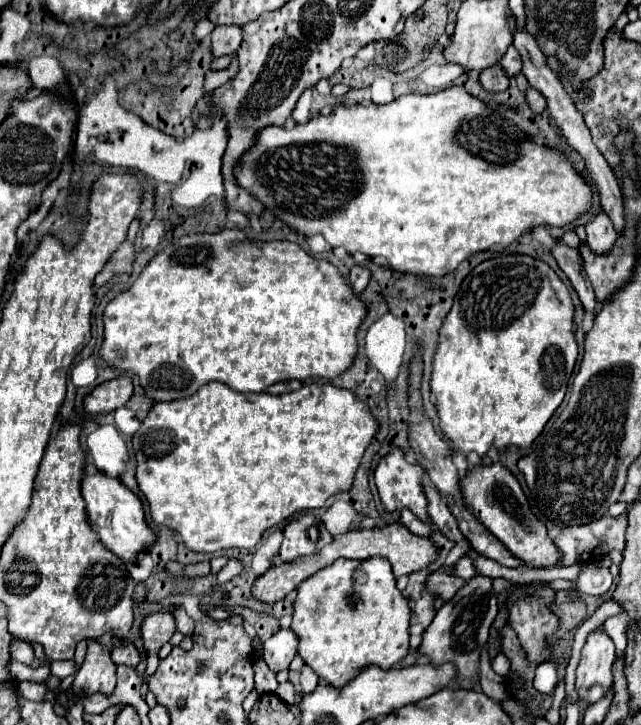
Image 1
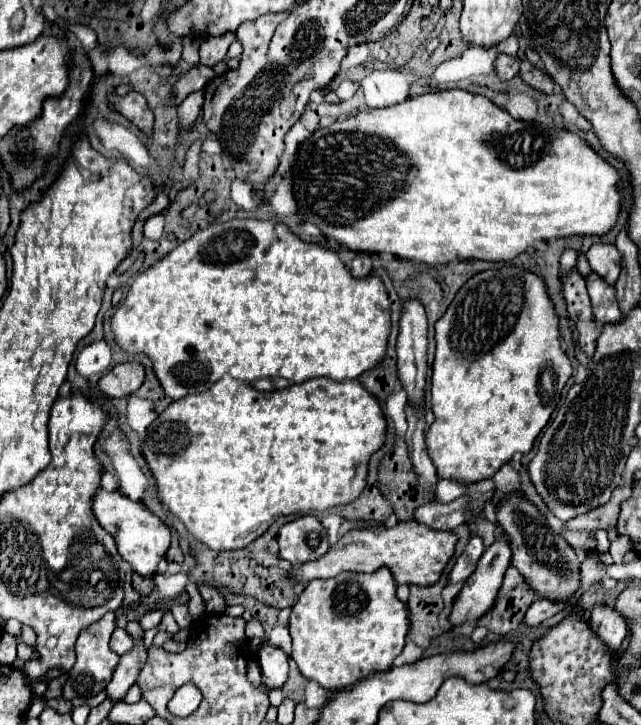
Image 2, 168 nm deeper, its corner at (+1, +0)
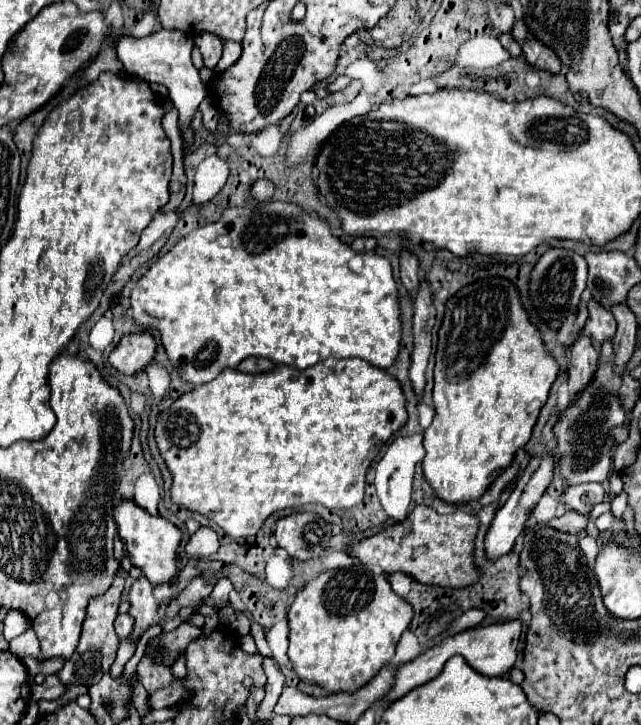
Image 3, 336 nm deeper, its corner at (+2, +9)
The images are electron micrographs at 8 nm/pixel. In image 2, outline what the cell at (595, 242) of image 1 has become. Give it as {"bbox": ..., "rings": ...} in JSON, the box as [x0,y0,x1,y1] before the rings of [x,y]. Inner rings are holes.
{"bbox":[586,242,620,284],"rings":[[[596,242],[586,252],[586,258],[596,274],[600,274],[608,284],[614,284],[620,274],[620,254],[614,244]]]}

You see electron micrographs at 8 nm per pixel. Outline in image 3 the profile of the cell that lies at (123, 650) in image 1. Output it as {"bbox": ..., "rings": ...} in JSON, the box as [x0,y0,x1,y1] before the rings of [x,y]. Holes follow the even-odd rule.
{"bbox":[115,615,133,639],"rings":[[[119,615],[119,617],[115,619],[115,631],[117,631],[117,635],[119,635],[121,639],[129,637],[131,631],[133,631],[133,617],[131,617],[131,615]]]}

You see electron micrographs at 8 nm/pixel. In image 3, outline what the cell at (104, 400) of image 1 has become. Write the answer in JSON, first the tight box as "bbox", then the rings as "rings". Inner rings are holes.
{"bbox":[109,331,157,375],"rings":[[[147,331],[129,333],[123,335],[119,345],[111,351],[109,361],[117,371],[125,375],[133,375],[149,365],[149,361],[155,355],[155,349],[157,349],[157,341],[151,333]]]}

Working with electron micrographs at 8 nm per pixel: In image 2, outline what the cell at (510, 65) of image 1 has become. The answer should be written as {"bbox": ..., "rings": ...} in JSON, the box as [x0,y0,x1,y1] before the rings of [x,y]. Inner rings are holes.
{"bbox":[496,34,518,56],"rings":[[[512,34],[512,36],[510,36],[510,38],[506,38],[504,42],[500,42],[500,44],[496,46],[496,50],[498,50],[498,52],[502,52],[502,54],[516,56],[516,50],[518,50],[518,40],[516,40],[516,36]]]}

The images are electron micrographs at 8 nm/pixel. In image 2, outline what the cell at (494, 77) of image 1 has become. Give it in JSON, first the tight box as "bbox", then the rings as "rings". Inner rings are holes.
{"bbox":[494,54,520,82],"rings":[[[498,54],[496,62],[494,62],[494,72],[498,74],[498,78],[502,82],[512,80],[520,70],[520,60],[516,56],[506,56],[506,54]]]}

